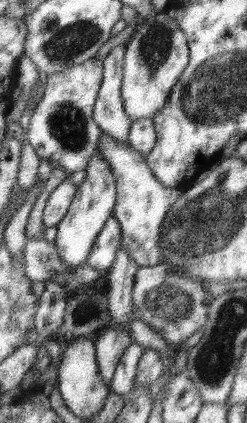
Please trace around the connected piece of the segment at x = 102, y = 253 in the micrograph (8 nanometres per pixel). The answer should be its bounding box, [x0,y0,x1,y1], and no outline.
[87,216,122,270]

